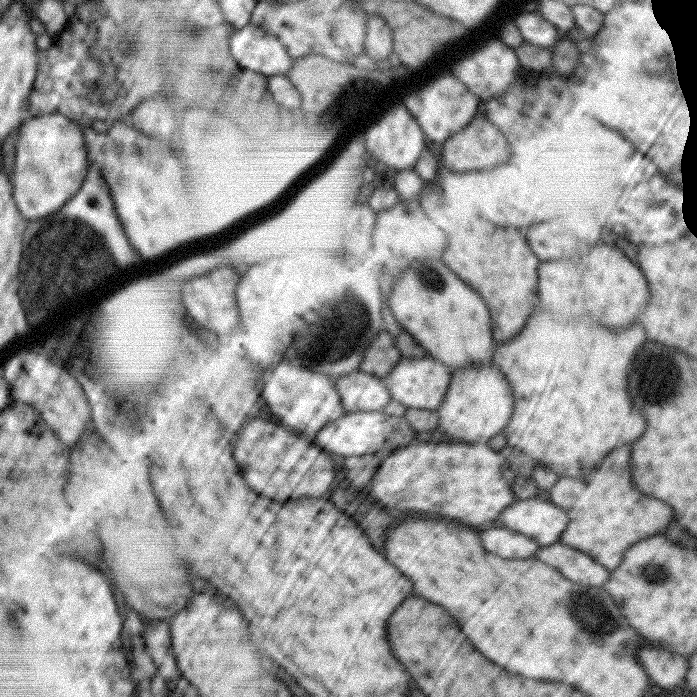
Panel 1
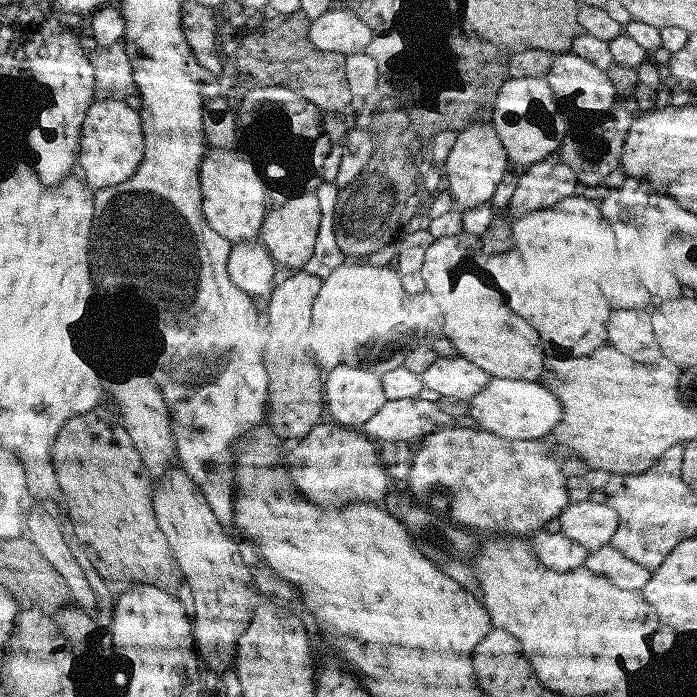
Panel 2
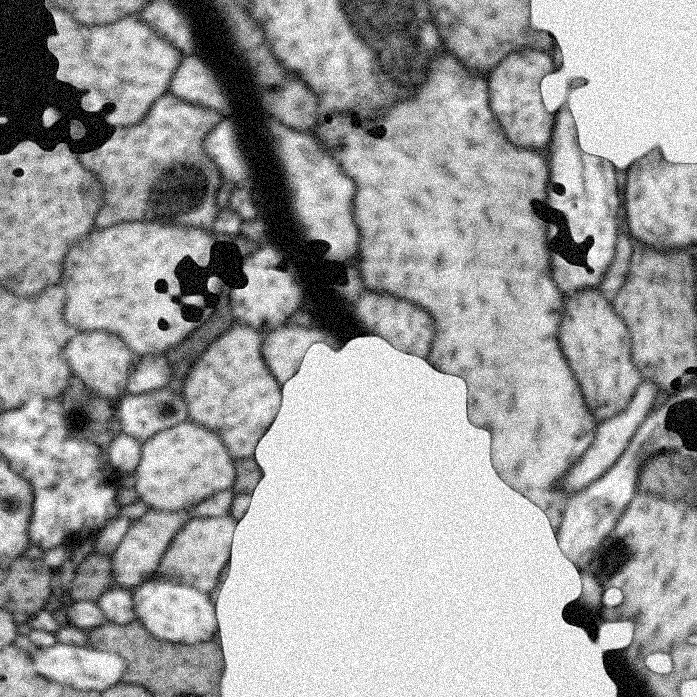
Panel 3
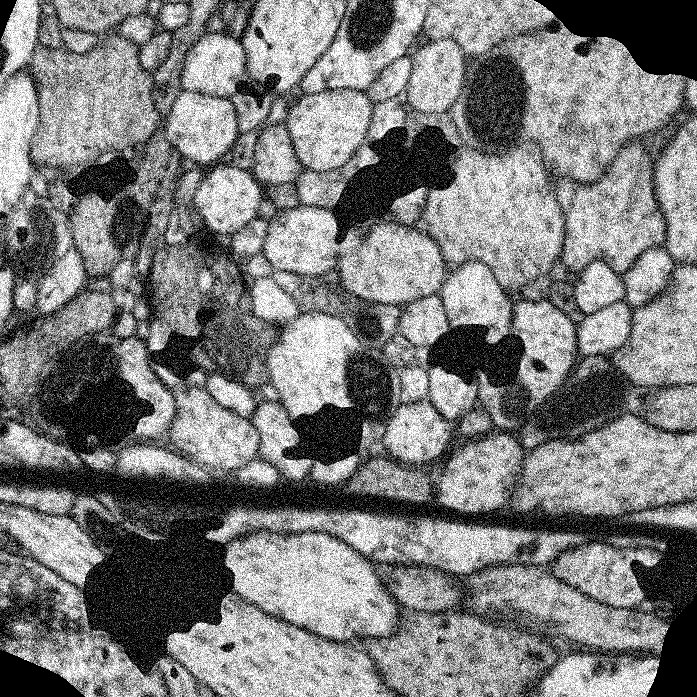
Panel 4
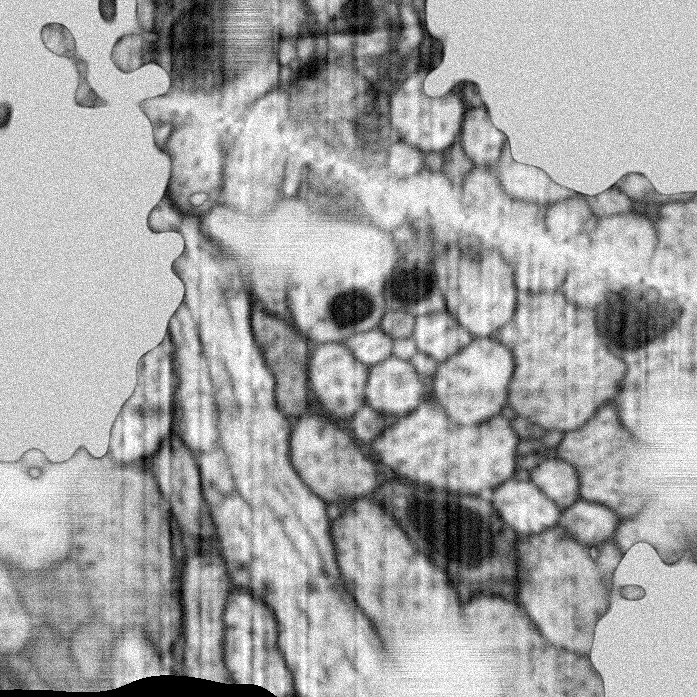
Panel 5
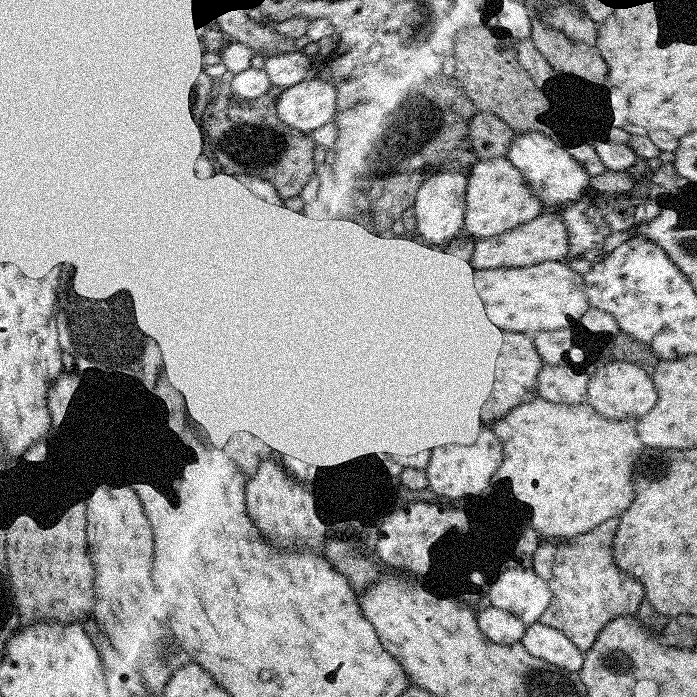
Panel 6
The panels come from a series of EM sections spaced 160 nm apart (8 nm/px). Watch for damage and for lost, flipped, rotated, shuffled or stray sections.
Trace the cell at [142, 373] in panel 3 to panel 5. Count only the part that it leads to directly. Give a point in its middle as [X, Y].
[584, 287]

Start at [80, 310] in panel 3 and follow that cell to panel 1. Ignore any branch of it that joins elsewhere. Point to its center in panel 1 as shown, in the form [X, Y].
[571, 394]

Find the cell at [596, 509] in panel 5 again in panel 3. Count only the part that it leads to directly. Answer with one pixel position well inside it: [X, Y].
[199, 83]

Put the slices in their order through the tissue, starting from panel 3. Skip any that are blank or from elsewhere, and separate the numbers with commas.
3, 6, 1, 2, 4, 5

